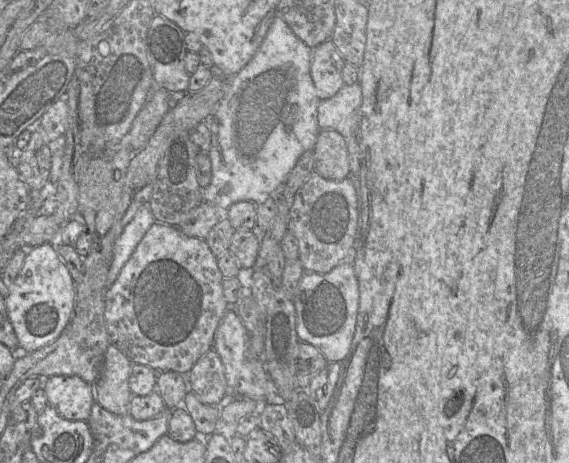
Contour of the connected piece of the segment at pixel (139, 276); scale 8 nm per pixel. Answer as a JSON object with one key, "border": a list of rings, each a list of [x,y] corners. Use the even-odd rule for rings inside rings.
{"border":[[[154,222],[105,293],[104,318],[109,344],[116,346],[133,363],[188,373],[213,348],[215,331],[225,312],[231,308],[223,294],[223,278],[217,257],[204,239],[187,236],[177,227]]]}

